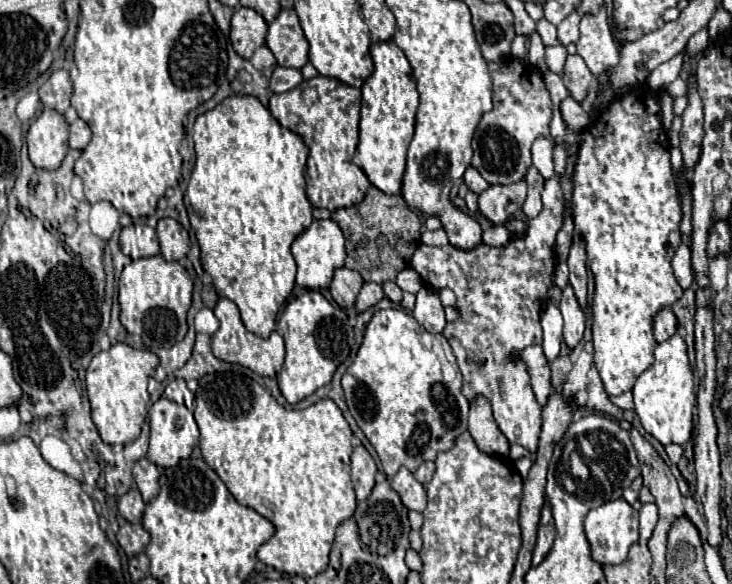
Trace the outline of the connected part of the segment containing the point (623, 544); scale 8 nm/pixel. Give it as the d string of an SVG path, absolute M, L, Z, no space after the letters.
M623 498L609 500L609 502L601 504L599 508L589 510L589 514L585 518L585 534L591 544L593 560L597 560L603 566L621 564L623 560L627 560L627 552L629 552L631 544L635 544L639 540L637 526L639 526L639 512Z

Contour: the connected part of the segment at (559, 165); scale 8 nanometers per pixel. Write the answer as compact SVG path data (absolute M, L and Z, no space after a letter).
M554 144L553 147L553 160L554 160L554 167L555 172L561 176L563 172L566 170L567 164L567 150L565 145L563 144Z

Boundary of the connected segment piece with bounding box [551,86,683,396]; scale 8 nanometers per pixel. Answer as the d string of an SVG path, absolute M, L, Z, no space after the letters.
M647 86L643 88L635 88L624 94L620 98L620 102L611 102L607 110L603 110L599 114L599 118L585 130L579 134L573 134L561 120L561 114L555 114L551 120L551 136L555 142L567 142L567 144L575 144L579 146L579 158L577 158L577 168L575 168L575 176L573 176L573 198L571 198L571 208L575 214L575 232L583 234L585 242L587 242L587 258L589 258L589 268L595 276L595 298L593 298L593 344L595 344L595 366L601 374L601 380L605 384L605 390L611 396L619 396L623 392L631 392L633 384L637 380L637 376L641 372L645 372L651 364L653 364L653 348L655 348L655 338L653 338L653 330L651 330L651 322L655 318L655 314L659 312L659 308L663 306L671 306L675 300L681 298L683 290L677 284L675 276L673 276L673 268L671 268L671 260L673 254L677 250L677 246L681 244L681 232L679 232L679 222L681 222L681 206L679 206L679 198L677 198L677 188L675 188L675 178L673 178L673 170L671 170L671 160L669 160L669 140L665 134L665 128L661 128L661 104L657 98L657 92L651 92Z

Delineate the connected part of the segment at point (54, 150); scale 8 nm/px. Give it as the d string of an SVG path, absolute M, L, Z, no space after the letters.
M43 110L43 114L31 124L27 132L29 158L35 168L55 170L67 156L69 124L55 110Z

